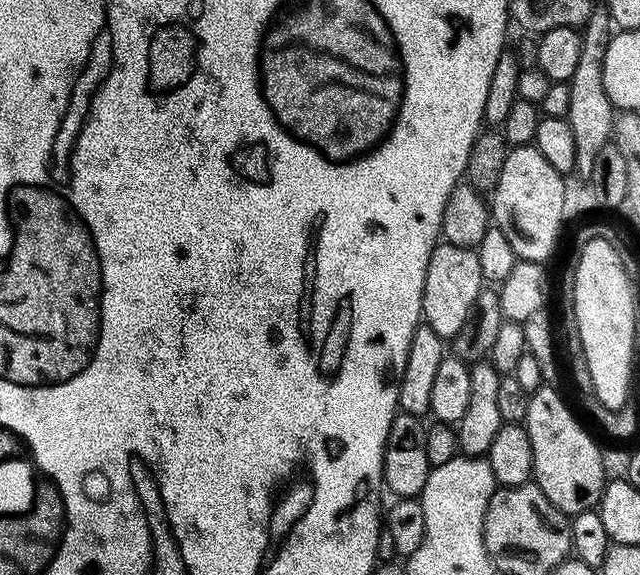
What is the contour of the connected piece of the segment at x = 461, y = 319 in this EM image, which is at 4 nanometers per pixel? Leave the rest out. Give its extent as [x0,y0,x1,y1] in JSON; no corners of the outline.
[422,240,484,340]

